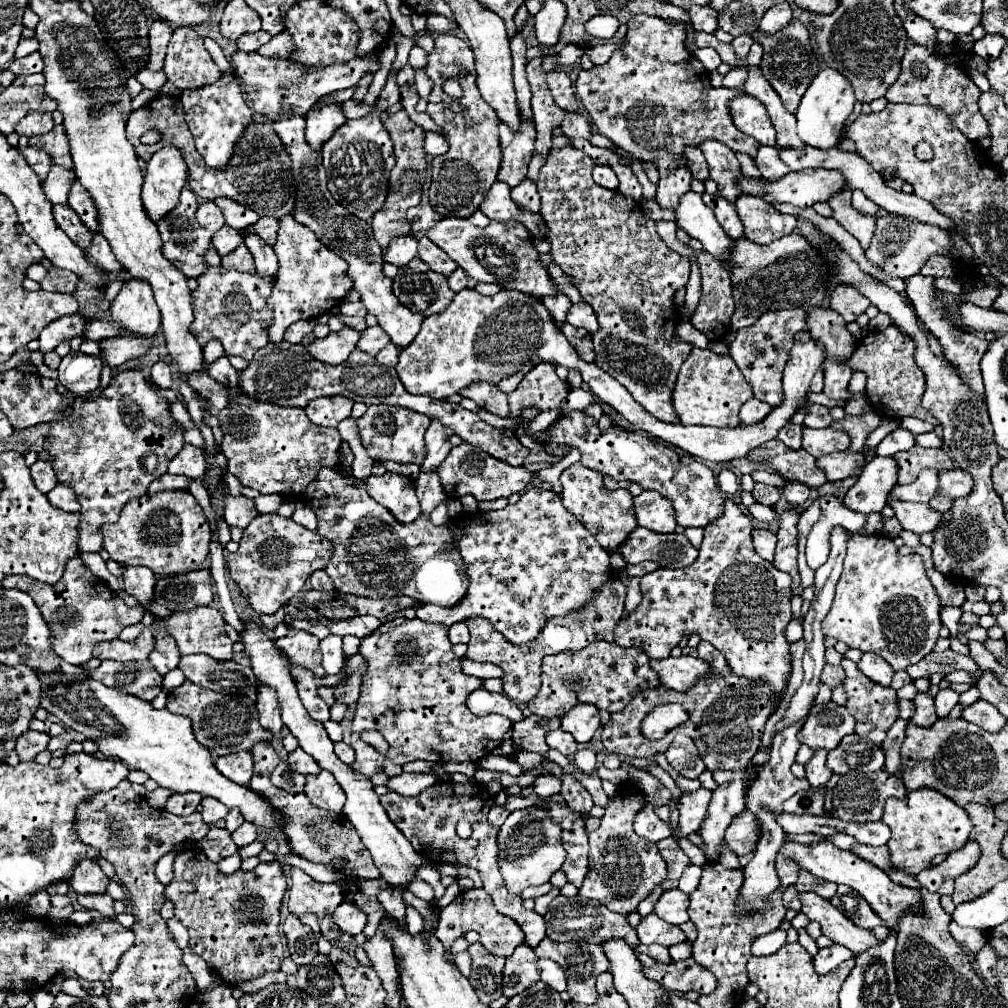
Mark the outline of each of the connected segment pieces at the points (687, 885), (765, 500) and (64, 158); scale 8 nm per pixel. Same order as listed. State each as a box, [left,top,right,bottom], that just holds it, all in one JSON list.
[[679,866,701,894],[753,484,779,506],[31,126,71,168]]

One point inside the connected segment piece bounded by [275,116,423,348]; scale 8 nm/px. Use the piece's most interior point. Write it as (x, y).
(340, 231)

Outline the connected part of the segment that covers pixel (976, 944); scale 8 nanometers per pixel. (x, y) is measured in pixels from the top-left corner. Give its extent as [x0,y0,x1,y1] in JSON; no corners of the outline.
[949,920,987,954]

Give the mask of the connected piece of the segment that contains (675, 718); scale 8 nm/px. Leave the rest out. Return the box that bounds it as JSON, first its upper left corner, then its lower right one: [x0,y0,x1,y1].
[641,704,687,740]

